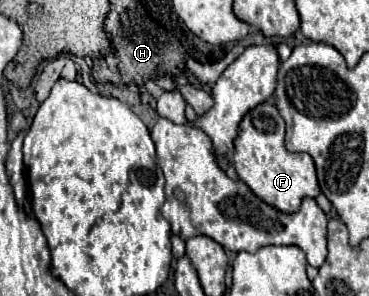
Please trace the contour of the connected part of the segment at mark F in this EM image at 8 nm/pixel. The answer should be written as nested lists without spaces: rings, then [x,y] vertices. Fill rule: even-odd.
[[[260,103],[244,115],[234,141],[232,163],[238,177],[252,189],[252,193],[282,213],[296,213],[304,197],[320,195],[312,157],[308,153],[290,153],[284,147],[284,121],[278,109],[270,103]]]

